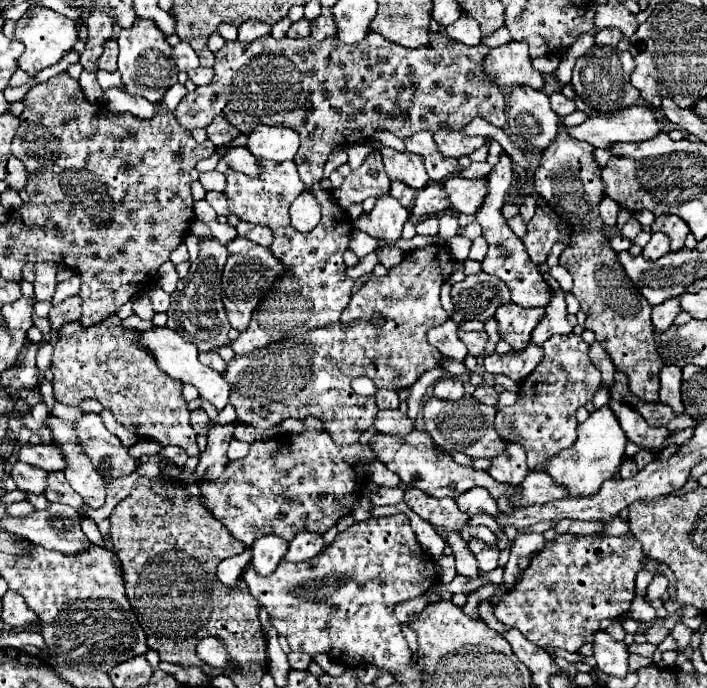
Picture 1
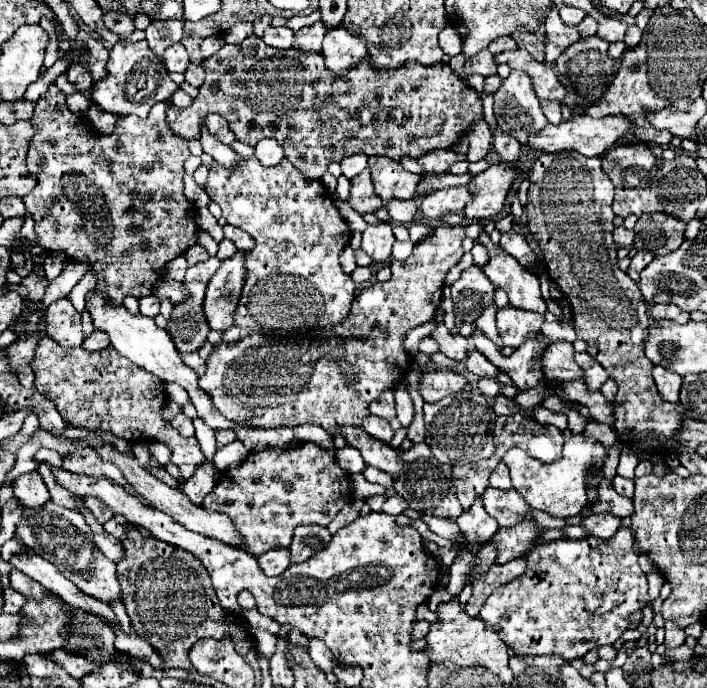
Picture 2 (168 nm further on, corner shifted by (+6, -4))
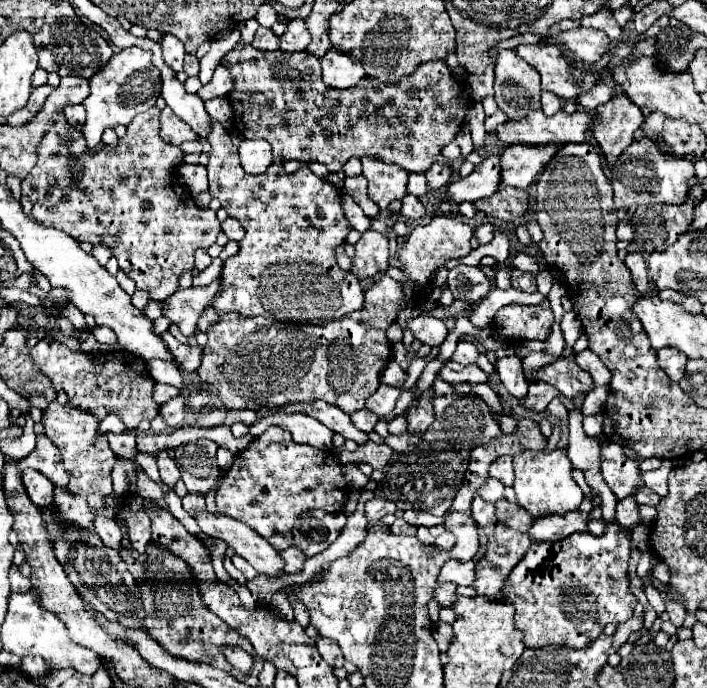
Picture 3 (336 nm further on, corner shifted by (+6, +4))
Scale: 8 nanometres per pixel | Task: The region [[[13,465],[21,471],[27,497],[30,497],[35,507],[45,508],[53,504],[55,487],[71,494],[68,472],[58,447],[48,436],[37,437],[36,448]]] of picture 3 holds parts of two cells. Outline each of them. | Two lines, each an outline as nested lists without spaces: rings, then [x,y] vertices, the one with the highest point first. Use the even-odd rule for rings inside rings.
[[[48,436],[37,437],[36,448],[22,460],[13,463],[19,471],[36,469],[48,477],[50,481],[67,494],[71,494],[68,487],[69,476],[64,468],[58,447]]]
[[[25,469],[21,471],[22,482],[26,488],[27,497],[37,508],[45,508],[53,504],[55,485],[36,469]]]

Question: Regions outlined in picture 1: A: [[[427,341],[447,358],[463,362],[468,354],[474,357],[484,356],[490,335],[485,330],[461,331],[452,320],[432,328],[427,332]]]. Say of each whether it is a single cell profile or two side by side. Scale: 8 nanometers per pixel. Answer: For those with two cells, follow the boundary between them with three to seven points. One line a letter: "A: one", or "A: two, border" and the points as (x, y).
A: two, border (458, 329), (457, 336), (465, 344), (466, 350), (469, 353)

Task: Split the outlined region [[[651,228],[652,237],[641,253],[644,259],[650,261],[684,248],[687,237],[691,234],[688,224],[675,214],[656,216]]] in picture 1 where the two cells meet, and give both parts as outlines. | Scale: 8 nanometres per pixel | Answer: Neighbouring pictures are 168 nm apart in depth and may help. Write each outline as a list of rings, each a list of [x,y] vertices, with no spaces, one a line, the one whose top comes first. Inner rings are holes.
[[[675,214],[656,216],[651,228],[651,232],[660,231],[670,238],[671,252],[684,248],[687,237],[691,234],[688,224]]]
[[[657,231],[652,232],[652,237],[650,242],[648,242],[641,255],[644,256],[644,259],[649,259],[650,261],[655,261],[666,255],[666,253],[671,252],[670,250],[670,238],[664,233]]]

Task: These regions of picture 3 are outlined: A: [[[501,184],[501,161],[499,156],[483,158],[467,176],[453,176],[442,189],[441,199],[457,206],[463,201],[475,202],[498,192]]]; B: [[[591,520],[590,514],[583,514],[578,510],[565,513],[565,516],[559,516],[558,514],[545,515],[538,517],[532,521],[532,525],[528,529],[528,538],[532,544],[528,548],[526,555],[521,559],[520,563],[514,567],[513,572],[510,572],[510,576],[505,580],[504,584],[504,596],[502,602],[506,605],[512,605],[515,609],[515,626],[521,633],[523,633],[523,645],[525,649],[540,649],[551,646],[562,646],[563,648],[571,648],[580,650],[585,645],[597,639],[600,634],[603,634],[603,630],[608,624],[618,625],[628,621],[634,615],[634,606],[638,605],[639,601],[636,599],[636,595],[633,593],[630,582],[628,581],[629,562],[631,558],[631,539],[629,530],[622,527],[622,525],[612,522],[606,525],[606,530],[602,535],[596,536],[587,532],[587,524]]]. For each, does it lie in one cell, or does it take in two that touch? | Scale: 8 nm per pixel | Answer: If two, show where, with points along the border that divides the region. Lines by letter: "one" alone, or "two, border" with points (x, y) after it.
A: one
B: two, border (586, 532), (572, 532), (568, 536), (553, 542), (538, 541), (532, 543)

